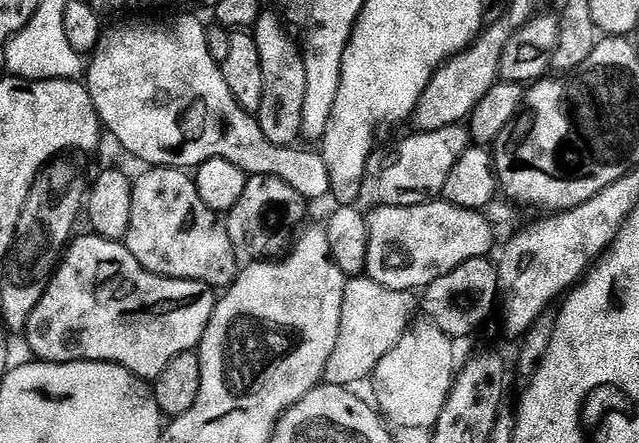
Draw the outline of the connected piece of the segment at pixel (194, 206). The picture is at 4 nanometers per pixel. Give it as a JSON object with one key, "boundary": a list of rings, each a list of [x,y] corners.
{"boundary":[[[146,168],[143,171],[132,182],[134,199],[130,227],[124,239],[132,256],[136,256],[148,272],[165,278],[207,282],[215,288],[233,286],[240,273],[239,255],[219,215],[200,200],[193,177],[182,168]]]}

